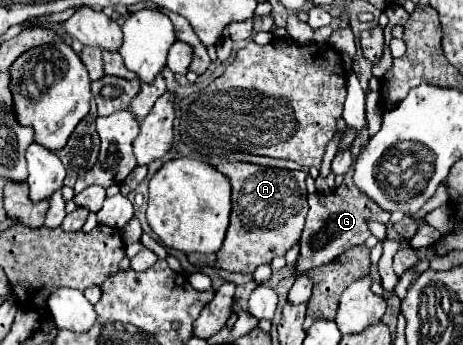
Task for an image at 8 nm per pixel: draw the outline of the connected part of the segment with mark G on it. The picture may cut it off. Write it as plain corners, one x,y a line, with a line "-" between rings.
349,170
345,174
343,184
339,188
335,188
331,194
321,194
321,192
309,194
309,214
307,214
305,228
303,228
303,234
299,240
301,252
297,258
295,274
301,274
301,272
307,272
311,268
329,264
333,258
347,252
347,248
363,244
371,236
371,230
367,226
369,220
375,220
381,224
389,222
391,214
381,210
375,202
371,202
367,196
363,196
355,188
355,184
351,182
351,172
353,170

